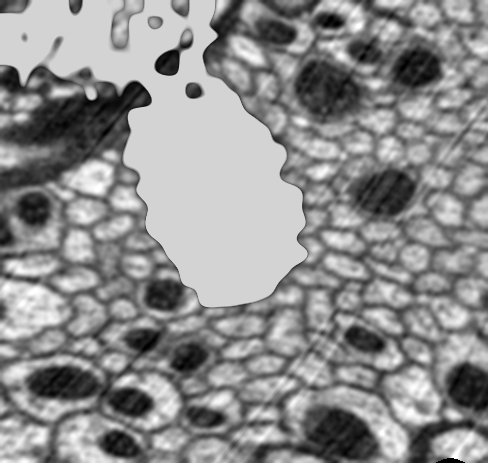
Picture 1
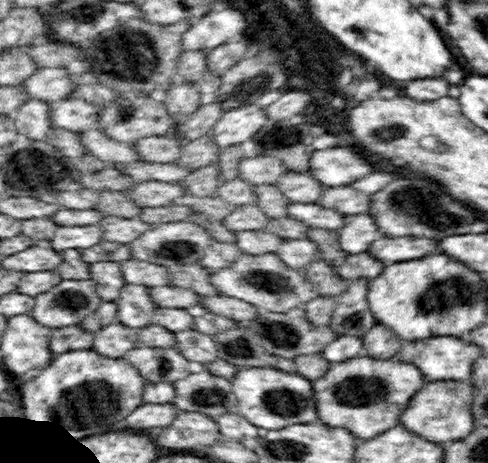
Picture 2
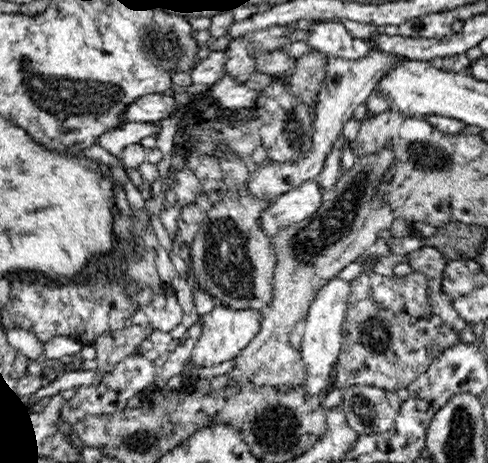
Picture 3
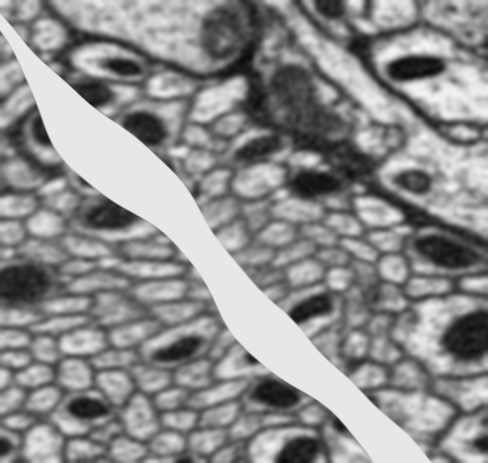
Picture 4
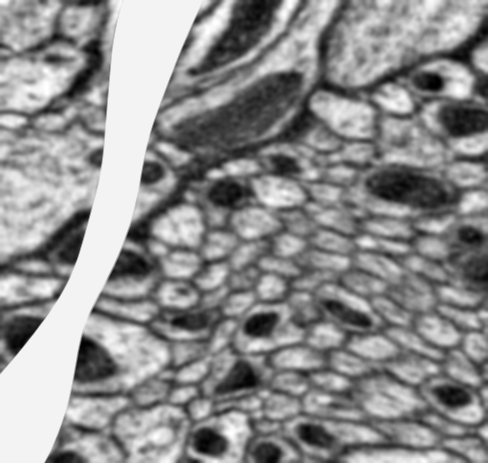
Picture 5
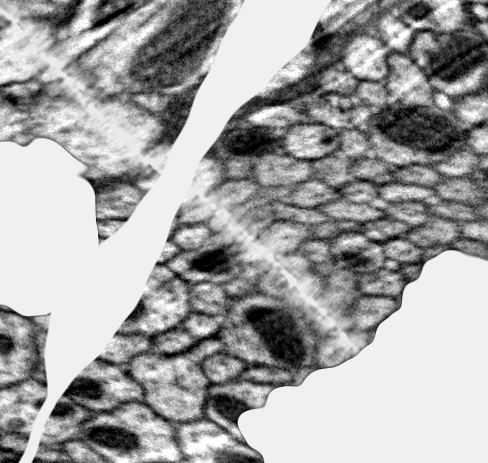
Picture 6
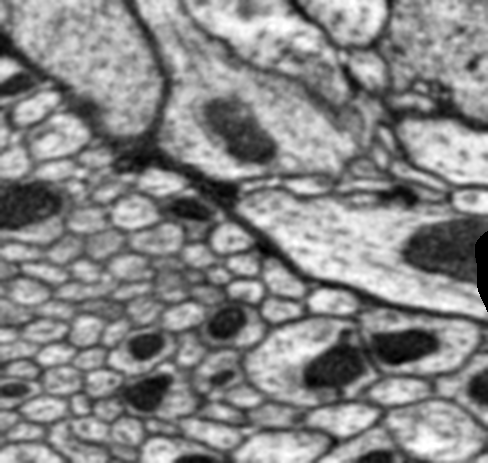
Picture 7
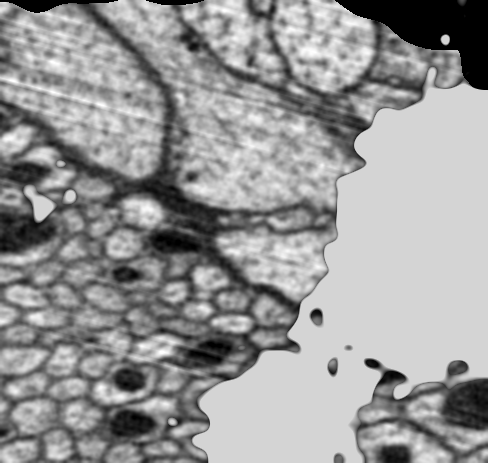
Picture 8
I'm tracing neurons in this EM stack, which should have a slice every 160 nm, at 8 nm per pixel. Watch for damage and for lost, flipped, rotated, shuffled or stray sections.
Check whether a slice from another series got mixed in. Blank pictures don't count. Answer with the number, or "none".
3

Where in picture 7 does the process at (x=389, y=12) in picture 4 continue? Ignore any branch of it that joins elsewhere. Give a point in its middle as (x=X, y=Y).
(x=370, y=70)

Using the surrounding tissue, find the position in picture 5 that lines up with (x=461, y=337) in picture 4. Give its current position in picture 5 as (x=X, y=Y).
(x=18, y=334)

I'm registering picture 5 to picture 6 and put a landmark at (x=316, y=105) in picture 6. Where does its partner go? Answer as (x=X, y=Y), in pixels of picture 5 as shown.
(x=304, y=166)

